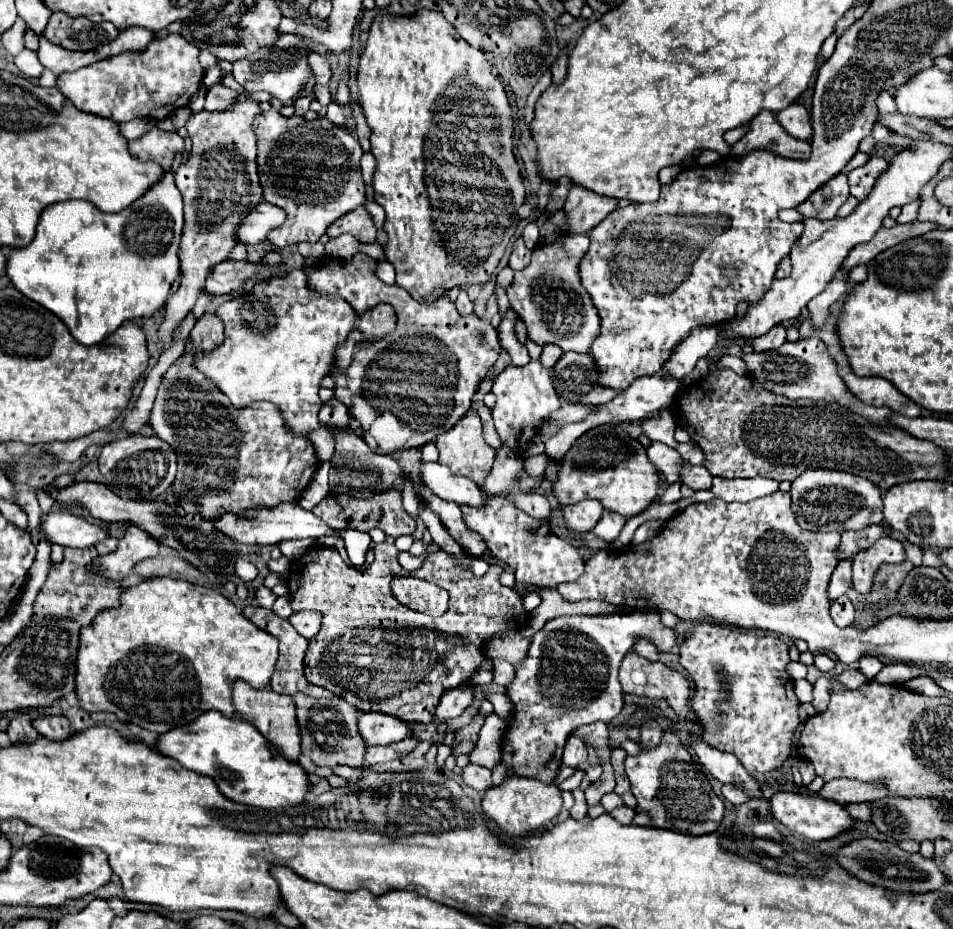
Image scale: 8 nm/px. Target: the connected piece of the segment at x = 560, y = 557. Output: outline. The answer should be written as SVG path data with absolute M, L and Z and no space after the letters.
M507 492L485 496L485 504L481 508L465 504L461 506L461 512L465 526L483 538L491 556L515 570L519 586L535 584L541 588L555 588L563 582L577 580L583 574L585 562L581 560L577 548L571 546L567 540L557 538L551 532L547 520L535 520L523 510L519 510Z

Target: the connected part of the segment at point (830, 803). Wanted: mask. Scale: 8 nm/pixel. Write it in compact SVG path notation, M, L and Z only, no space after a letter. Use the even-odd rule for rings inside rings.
M777 792L771 798L771 812L775 820L779 820L783 826L793 830L795 834L807 838L807 840L831 840L839 836L841 832L855 828L855 818L849 816L845 806L837 804L835 800L825 800L819 796L807 796L807 794L795 794L795 792Z

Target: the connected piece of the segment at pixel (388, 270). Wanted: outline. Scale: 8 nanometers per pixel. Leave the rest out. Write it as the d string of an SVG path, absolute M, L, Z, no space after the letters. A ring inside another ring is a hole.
M377 262L375 266L373 266L373 272L385 282L385 284L395 284L395 270L391 268L391 264L389 262Z

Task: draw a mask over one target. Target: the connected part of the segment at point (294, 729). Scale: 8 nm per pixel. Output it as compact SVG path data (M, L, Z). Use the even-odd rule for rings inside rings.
M235 682L233 686L233 704L237 710L237 716L241 720L247 720L253 724L267 740L273 744L287 760L297 762L301 754L301 734L297 726L297 716L295 716L295 702L289 696L277 694L271 688L265 690L255 690L247 682Z

